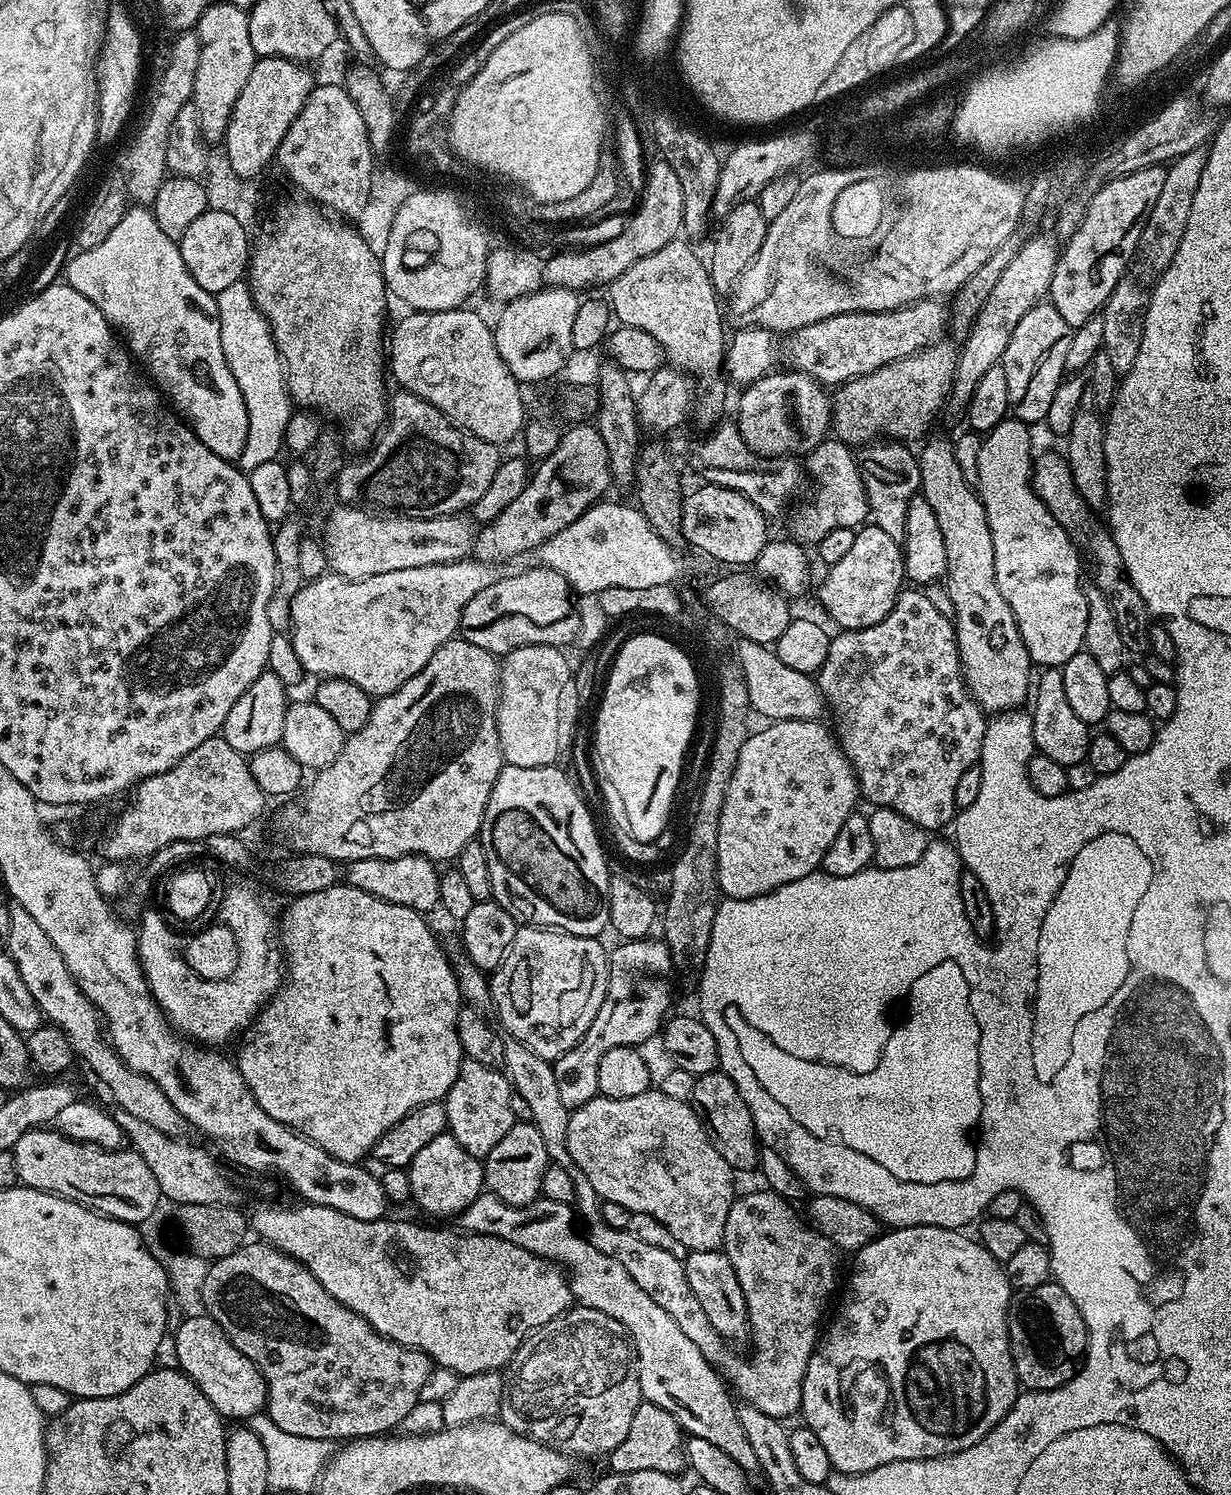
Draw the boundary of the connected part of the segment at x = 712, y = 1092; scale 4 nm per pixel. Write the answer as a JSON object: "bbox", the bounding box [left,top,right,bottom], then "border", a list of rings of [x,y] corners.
{"bbox":[691,1071,761,1170],"border":[[[722,1071],[702,1074],[695,1077],[691,1106],[701,1120],[710,1142],[715,1150],[725,1158],[734,1170],[757,1167],[761,1145],[756,1135],[756,1124],[752,1121],[746,1102],[742,1102],[742,1094],[738,1094],[738,1086]]]}

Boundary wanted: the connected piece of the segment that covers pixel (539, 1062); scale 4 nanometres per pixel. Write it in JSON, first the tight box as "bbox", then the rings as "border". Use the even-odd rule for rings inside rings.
{"bbox":[503,1035,592,1207],"border":[[[510,1035],[504,1036],[503,1042],[503,1067],[506,1074],[513,1085],[514,1092],[523,1096],[525,1101],[531,1107],[533,1123],[542,1137],[542,1142],[546,1145],[546,1152],[549,1161],[562,1166],[562,1170],[569,1175],[574,1185],[575,1198],[573,1207],[580,1205],[580,1192],[588,1192],[588,1188],[592,1187],[590,1178],[578,1169],[578,1164],[569,1156],[568,1150],[568,1132],[569,1118],[571,1111],[562,1102],[560,1093],[558,1093],[558,1082],[555,1067],[551,1061],[539,1058],[524,1043],[518,1042]]]}

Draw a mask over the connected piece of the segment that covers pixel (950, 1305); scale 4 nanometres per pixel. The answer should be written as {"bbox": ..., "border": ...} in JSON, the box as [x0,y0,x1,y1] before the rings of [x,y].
{"bbox":[800,1226,1018,1476],"border":[[[910,1226],[909,1228],[893,1228],[885,1231],[876,1237],[866,1246],[862,1246],[859,1252],[855,1253],[852,1264],[852,1273],[848,1276],[848,1289],[844,1292],[844,1305],[836,1312],[836,1317],[832,1320],[832,1325],[827,1325],[826,1331],[823,1333],[822,1339],[817,1343],[816,1349],[812,1352],[810,1362],[806,1366],[806,1378],[802,1382],[802,1402],[800,1403],[800,1412],[804,1416],[803,1423],[810,1430],[814,1430],[814,1434],[818,1434],[818,1438],[822,1441],[822,1446],[826,1449],[826,1454],[830,1458],[833,1469],[838,1472],[844,1472],[847,1476],[857,1476],[863,1472],[874,1470],[883,1464],[890,1462],[906,1462],[907,1460],[925,1460],[926,1458],[938,1458],[939,1456],[953,1456],[956,1452],[966,1450],[970,1446],[974,1446],[986,1435],[990,1430],[994,1430],[994,1426],[998,1426],[998,1422],[1004,1415],[1010,1411],[1012,1405],[1016,1402],[1018,1395],[1018,1381],[1016,1379],[1016,1367],[1012,1361],[1012,1351],[1010,1350],[1010,1342],[1008,1341],[1008,1303],[1012,1300],[1014,1291],[1012,1283],[1008,1281],[1008,1275],[1004,1272],[1004,1266],[1001,1261],[996,1260],[990,1250],[986,1250],[979,1239],[972,1240],[963,1231],[955,1228],[943,1228],[942,1226]]]}

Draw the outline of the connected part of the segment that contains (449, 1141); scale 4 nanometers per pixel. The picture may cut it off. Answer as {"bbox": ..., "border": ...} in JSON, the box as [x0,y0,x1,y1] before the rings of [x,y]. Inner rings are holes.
{"bbox":[406,1134,485,1217],"border":[[[449,1134],[434,1138],[434,1142],[422,1146],[406,1171],[410,1178],[411,1203],[432,1216],[459,1217],[460,1211],[485,1191],[483,1163],[468,1154]]]}

